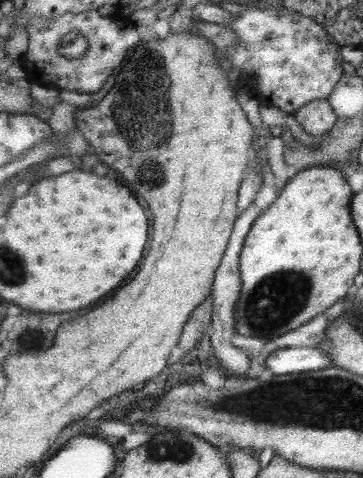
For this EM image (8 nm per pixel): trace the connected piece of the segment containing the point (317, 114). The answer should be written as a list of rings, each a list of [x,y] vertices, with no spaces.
[[[328,99],[313,100],[294,114],[303,130],[314,136],[322,136],[332,130],[339,116]]]

